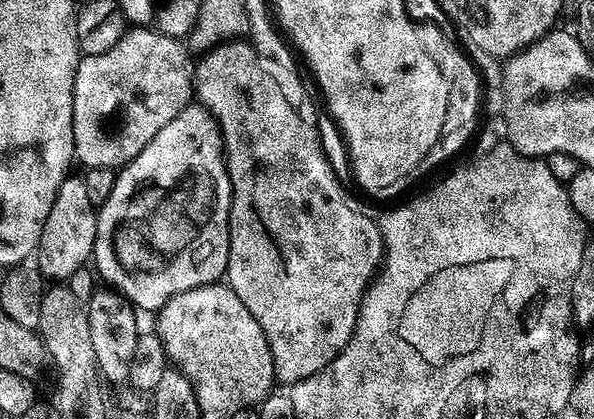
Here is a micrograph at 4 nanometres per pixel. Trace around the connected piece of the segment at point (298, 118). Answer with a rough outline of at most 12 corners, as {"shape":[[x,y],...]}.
{"shape":[[194,67],[230,177],[224,278],[275,379],[348,344],[382,269],[294,68]]}

